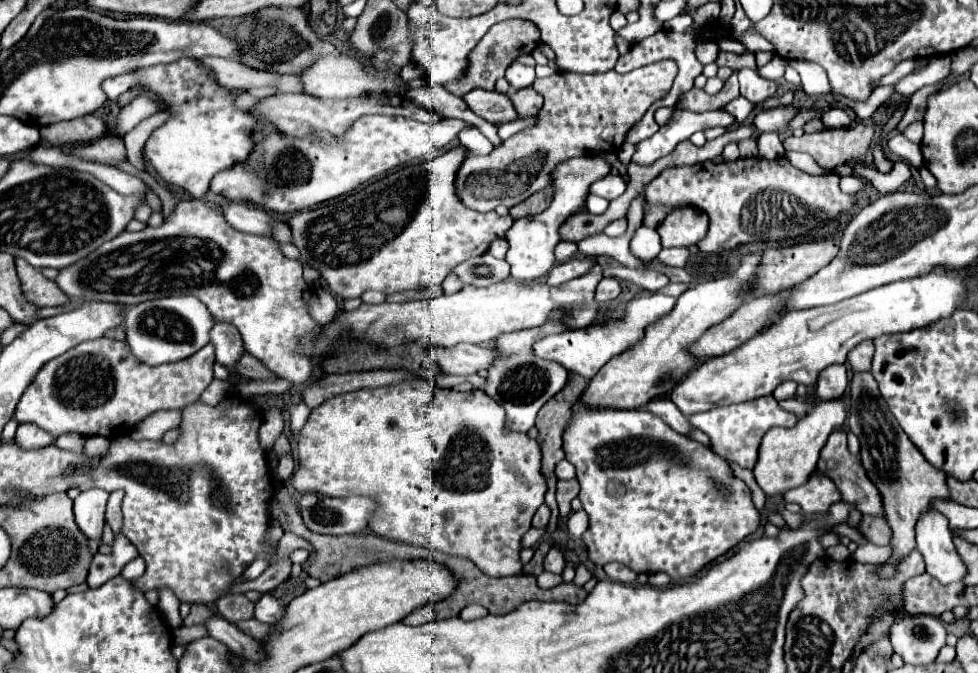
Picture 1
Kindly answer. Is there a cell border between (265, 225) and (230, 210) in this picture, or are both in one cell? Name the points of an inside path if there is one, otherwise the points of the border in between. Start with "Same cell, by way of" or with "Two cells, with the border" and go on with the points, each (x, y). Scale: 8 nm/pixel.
Same cell, by way of (247, 215)

